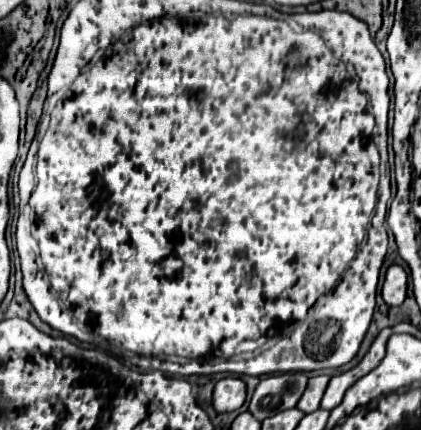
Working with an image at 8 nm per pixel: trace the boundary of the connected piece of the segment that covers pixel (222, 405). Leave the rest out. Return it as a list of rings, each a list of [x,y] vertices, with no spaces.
[[[226,377],[216,383],[212,403],[218,413],[236,411],[244,405],[244,401],[246,401],[246,383],[242,379]]]

